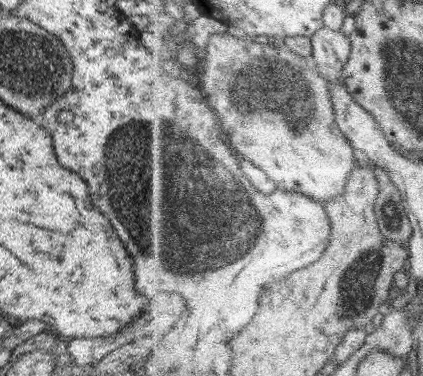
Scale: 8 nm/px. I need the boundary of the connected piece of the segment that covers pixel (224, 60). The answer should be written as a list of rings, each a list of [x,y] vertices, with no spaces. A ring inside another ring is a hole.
[[[227,31],[210,38],[204,56],[205,69],[198,82],[209,95],[209,102],[217,109],[229,141],[236,149],[239,148],[237,154],[243,152],[243,156],[251,156],[255,164],[273,176],[281,189],[303,192],[317,200],[331,200],[346,191],[349,175],[358,167],[360,157],[338,128],[329,80],[319,72],[311,58],[307,59],[305,54],[300,56],[299,52],[292,52],[286,46],[273,48],[271,41],[258,44],[253,38],[249,40],[249,36],[241,40]]]

